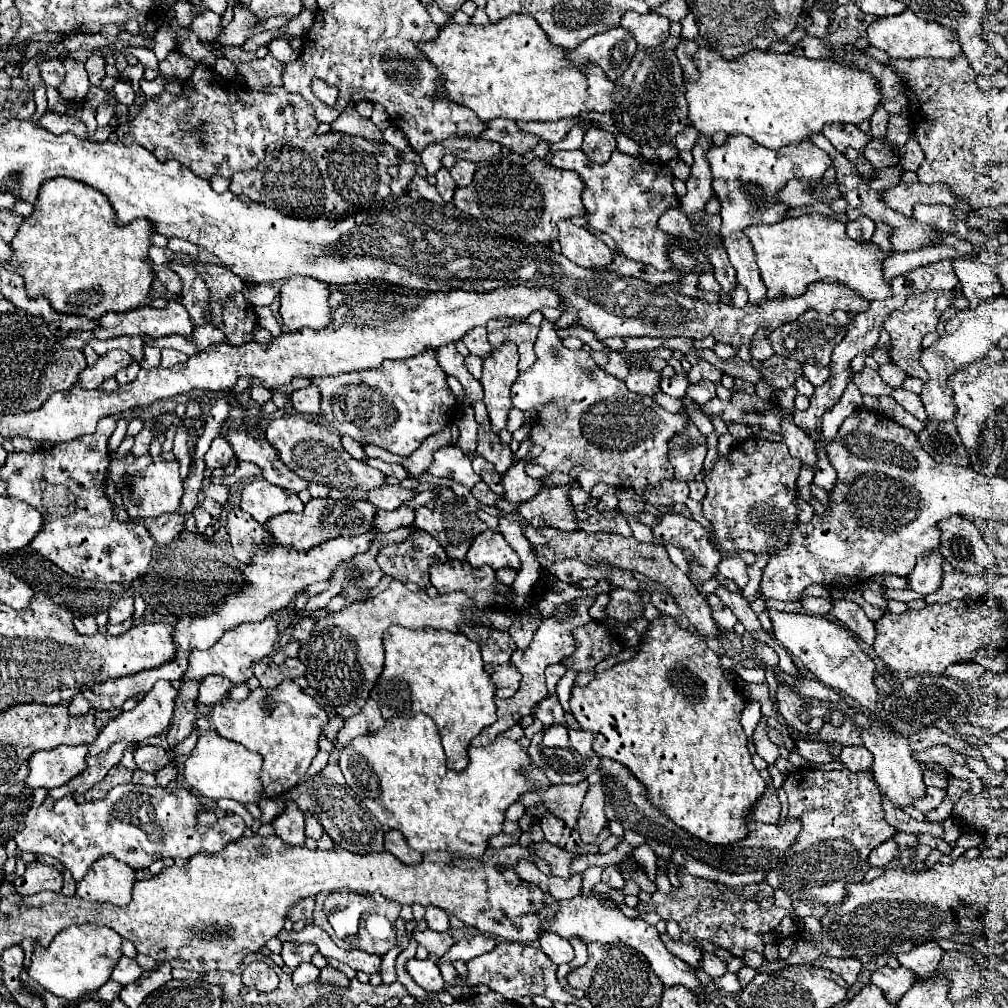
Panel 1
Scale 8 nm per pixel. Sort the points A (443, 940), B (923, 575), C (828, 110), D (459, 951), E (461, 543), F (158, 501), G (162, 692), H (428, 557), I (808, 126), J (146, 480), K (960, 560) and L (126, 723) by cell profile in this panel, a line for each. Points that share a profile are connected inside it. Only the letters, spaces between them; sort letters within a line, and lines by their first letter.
A
B
C I
D
E
F J
G L
H
K

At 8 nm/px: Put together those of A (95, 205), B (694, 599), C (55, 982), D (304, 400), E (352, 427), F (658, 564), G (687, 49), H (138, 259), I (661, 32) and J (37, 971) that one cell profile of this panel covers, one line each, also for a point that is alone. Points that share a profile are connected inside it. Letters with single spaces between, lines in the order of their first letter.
A H
B F
C J
D
E
G
I

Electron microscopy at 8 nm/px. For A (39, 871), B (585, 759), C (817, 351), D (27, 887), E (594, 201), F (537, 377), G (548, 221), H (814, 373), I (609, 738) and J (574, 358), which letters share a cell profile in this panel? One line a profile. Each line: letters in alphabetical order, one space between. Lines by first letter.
A D
B
C
E
F J
G
H
I

